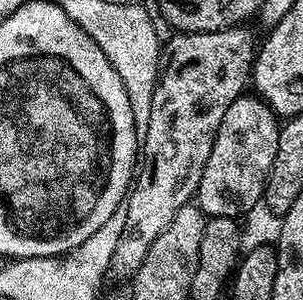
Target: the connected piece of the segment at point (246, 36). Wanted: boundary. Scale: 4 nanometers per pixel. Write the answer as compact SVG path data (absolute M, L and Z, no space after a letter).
M240 24L213 32L175 32L166 39L161 50L163 59L159 82L153 92L153 108L149 112L145 156L141 159L137 177L126 197L128 211L125 228L118 238L117 248L114 249L110 267L112 275L127 279L134 276L141 268L149 248L153 248L153 240L157 240L157 236L161 236L161 232L165 232L165 228L173 224L173 216L177 216L177 212L181 212L181 208L198 195L201 172L205 172L209 152L213 152L213 140L217 136L217 128L221 128L225 108L229 108L229 104L233 104L233 100L237 100L249 86L251 67L255 64L257 53L257 38L255 42L254 36L246 30L247 28L246 25Z

